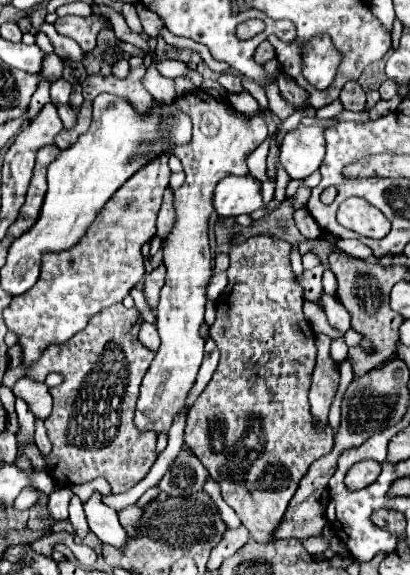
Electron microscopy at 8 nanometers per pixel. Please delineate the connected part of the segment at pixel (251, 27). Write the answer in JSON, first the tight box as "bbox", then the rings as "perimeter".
{"bbox":[240,20,264,38],"perimeter":[[[246,20],[244,22],[244,30],[240,30],[240,38],[252,38],[256,34],[260,34],[264,30],[264,22],[262,20]]]}

